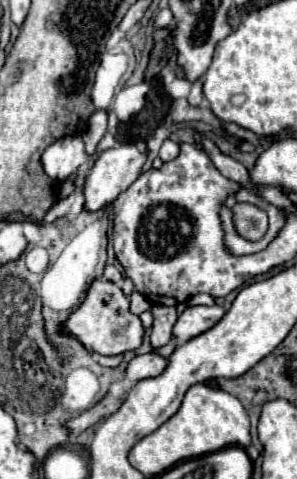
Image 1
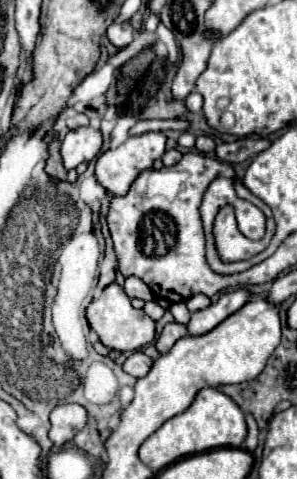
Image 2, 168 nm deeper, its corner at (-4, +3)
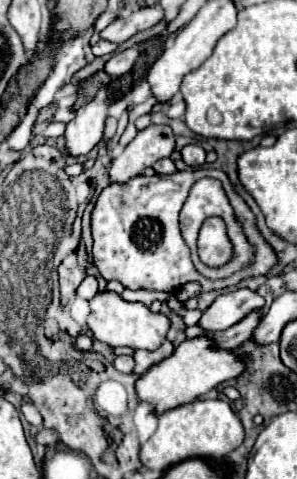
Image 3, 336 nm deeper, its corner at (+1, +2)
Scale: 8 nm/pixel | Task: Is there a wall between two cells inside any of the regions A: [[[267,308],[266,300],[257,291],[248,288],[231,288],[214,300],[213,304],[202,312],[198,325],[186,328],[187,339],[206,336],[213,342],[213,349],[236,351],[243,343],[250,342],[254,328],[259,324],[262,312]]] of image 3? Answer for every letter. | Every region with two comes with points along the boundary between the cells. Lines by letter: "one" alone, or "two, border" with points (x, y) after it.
A: two, border (261, 313), (259, 311), (251, 311), (230, 327), (221, 330), (204, 329), (198, 325)

